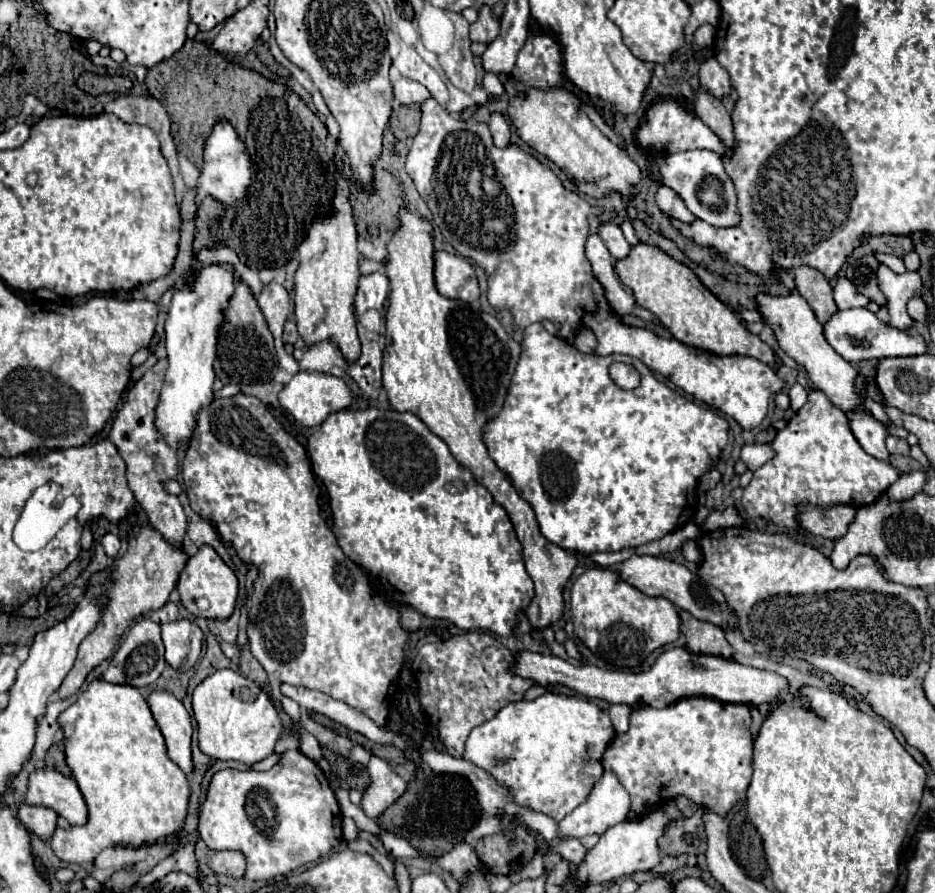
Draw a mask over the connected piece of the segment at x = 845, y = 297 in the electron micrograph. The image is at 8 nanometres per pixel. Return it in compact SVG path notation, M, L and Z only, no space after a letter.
M838 277L834 285L834 301L838 309L852 309L852 307L866 307L870 299L866 299L846 277Z

